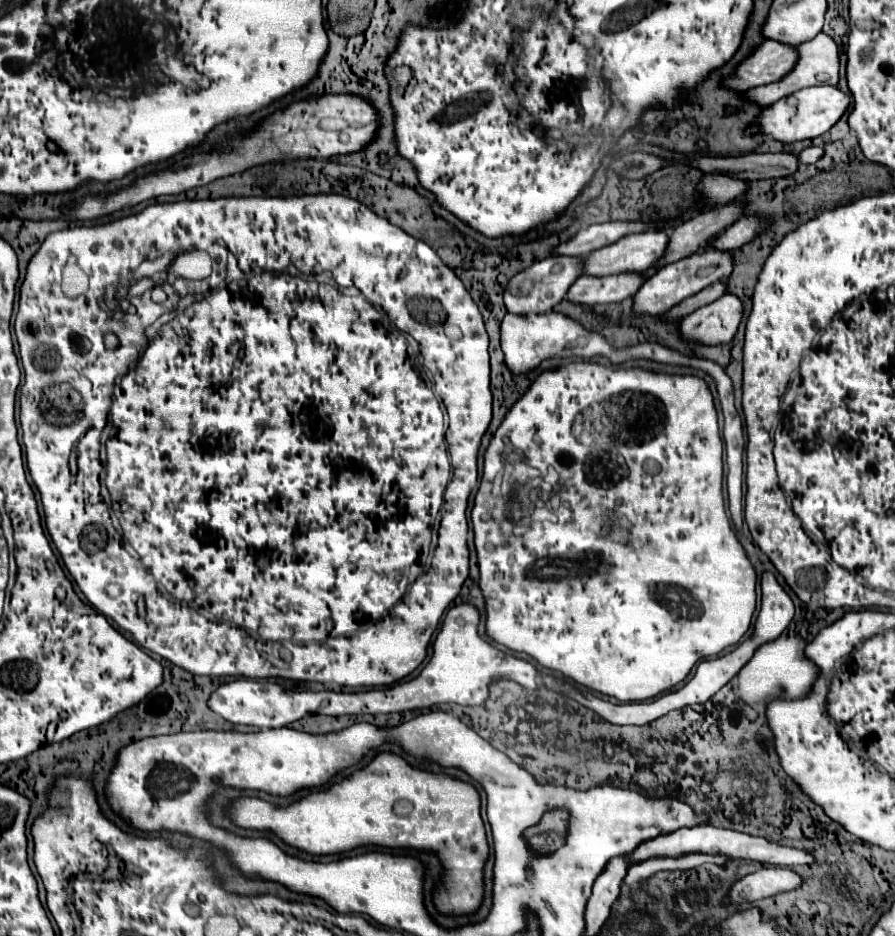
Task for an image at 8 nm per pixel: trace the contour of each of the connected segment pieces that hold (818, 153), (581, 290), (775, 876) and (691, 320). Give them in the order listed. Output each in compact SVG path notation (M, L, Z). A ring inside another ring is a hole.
M820 145L820 147L806 147L798 157L800 157L800 161L804 163L804 165L810 165L810 163L816 163L820 157L824 155L824 147Z
M618 273L610 277L590 277L582 275L568 289L568 299L580 305L596 305L596 303L618 303L626 297L634 297L634 293L644 285L642 273Z
M766 867L760 869L752 875L742 877L740 881L734 883L734 887L730 889L728 901L732 903L754 903L758 899L764 897L772 897L776 893L784 893L784 891L794 891L802 885L802 877L798 873L794 873L792 869L786 867Z
M726 293L718 301L696 309L694 313L690 313L690 317L684 317L680 325L682 337L706 345L730 343L738 331L742 313L742 301L738 301L738 297L734 297L732 293Z

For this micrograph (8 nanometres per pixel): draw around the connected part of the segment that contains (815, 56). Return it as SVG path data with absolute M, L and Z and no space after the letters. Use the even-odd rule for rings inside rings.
M818 33L814 39L798 45L798 53L800 53L800 61L798 65L780 81L770 83L770 85L762 85L756 89L750 89L746 93L746 97L750 101L756 101L758 105L772 105L782 97L788 97L790 93L804 89L804 87L812 87L812 85L838 85L838 73L840 73L840 49L836 45L836 41L826 35L826 33Z

